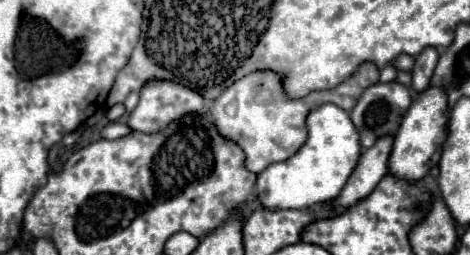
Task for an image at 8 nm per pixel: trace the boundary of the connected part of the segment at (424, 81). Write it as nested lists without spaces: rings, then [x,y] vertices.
[[[428,47],[416,57],[416,65],[412,69],[412,89],[416,93],[424,91],[430,85],[430,79],[434,75],[434,69],[436,69],[436,63],[438,63],[438,57],[440,57],[440,53],[438,53],[436,47]]]

